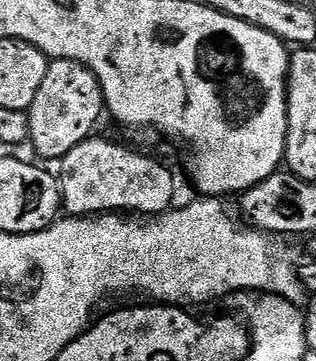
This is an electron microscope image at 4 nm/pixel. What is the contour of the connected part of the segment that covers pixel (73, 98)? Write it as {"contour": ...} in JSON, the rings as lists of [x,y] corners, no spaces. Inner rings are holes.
{"contour":[[[70,59],[52,60],[47,69],[47,77],[43,77],[43,85],[39,85],[39,93],[35,93],[35,101],[27,112],[29,117],[29,143],[45,159],[60,161],[75,145],[94,134],[93,131],[105,111],[105,98],[101,96],[101,86],[91,73],[79,61]]]}

